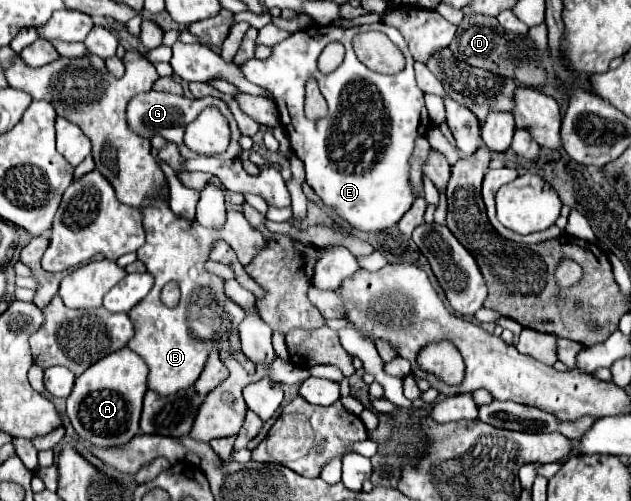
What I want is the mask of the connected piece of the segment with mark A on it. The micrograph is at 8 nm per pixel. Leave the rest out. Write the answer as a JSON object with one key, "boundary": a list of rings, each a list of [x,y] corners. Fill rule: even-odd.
{"boundary":[[[123,347],[107,359],[99,359],[91,371],[75,379],[75,387],[67,397],[67,417],[79,437],[95,447],[121,447],[139,433],[139,417],[143,395],[147,393],[147,363]]]}

